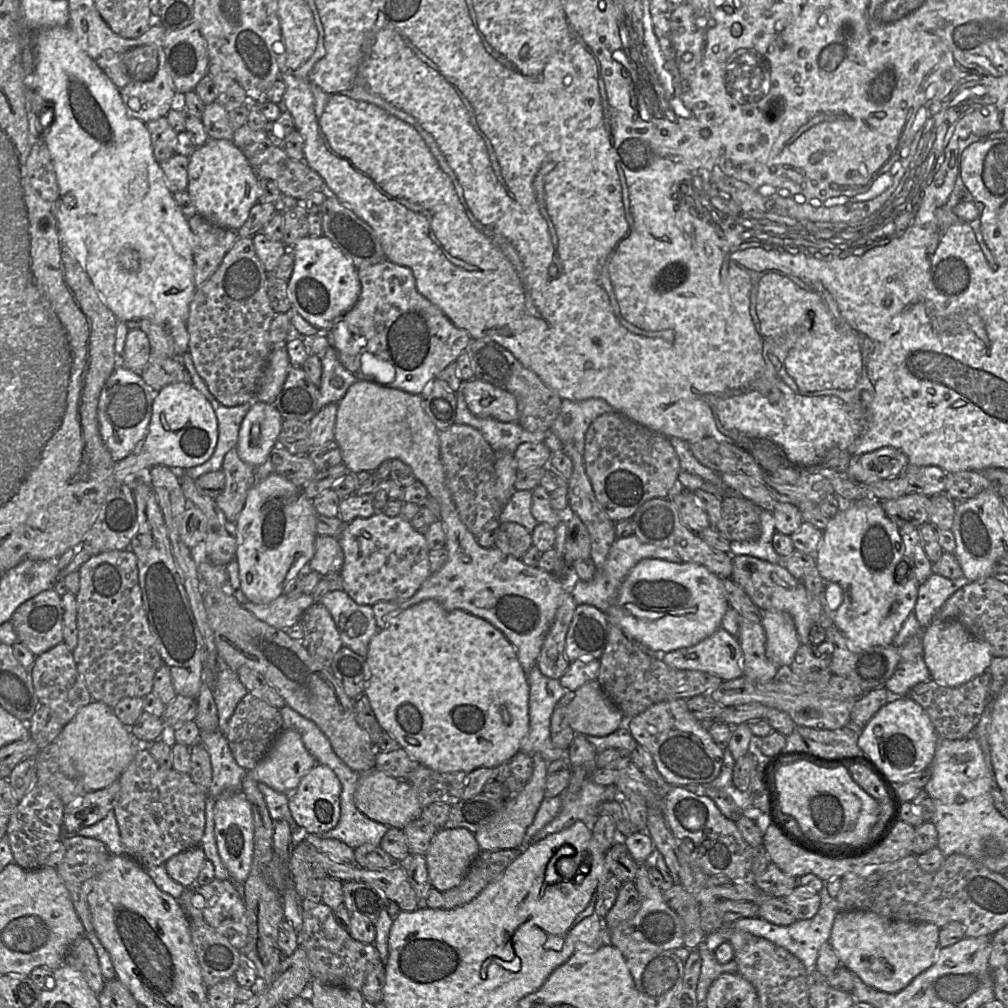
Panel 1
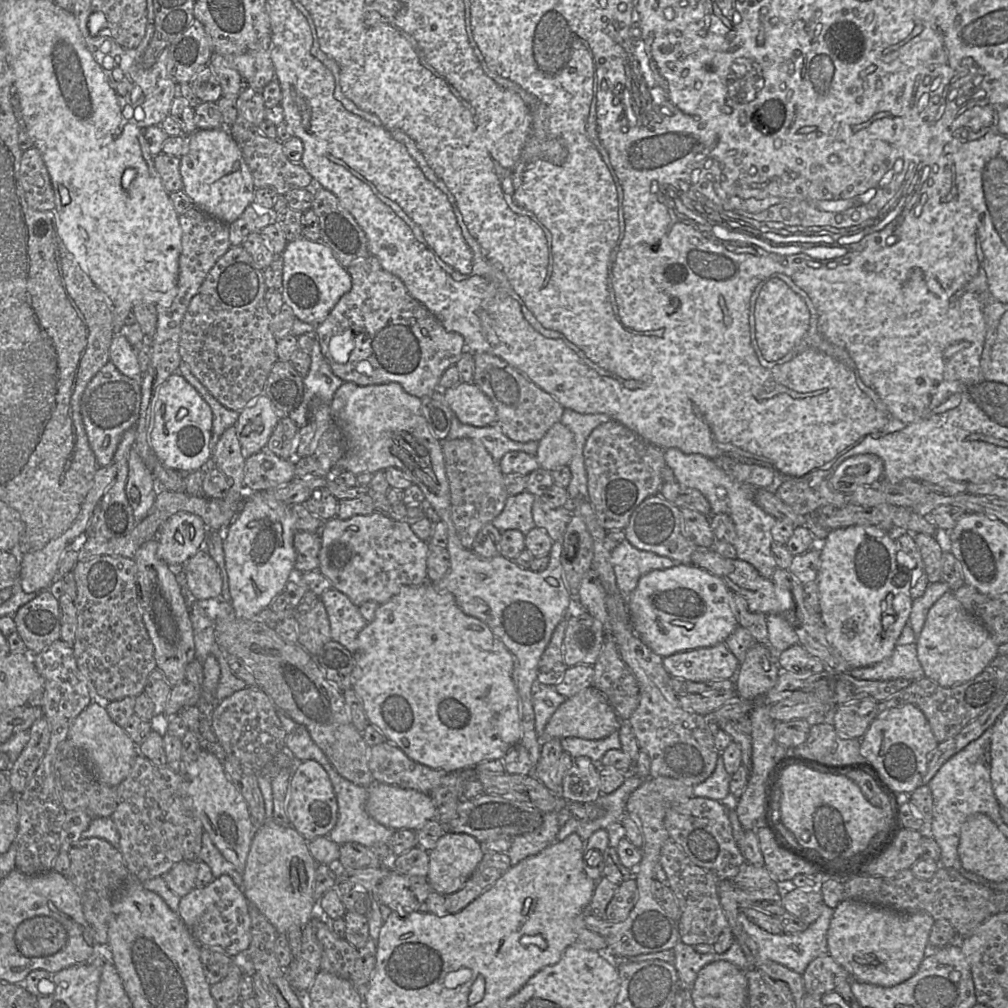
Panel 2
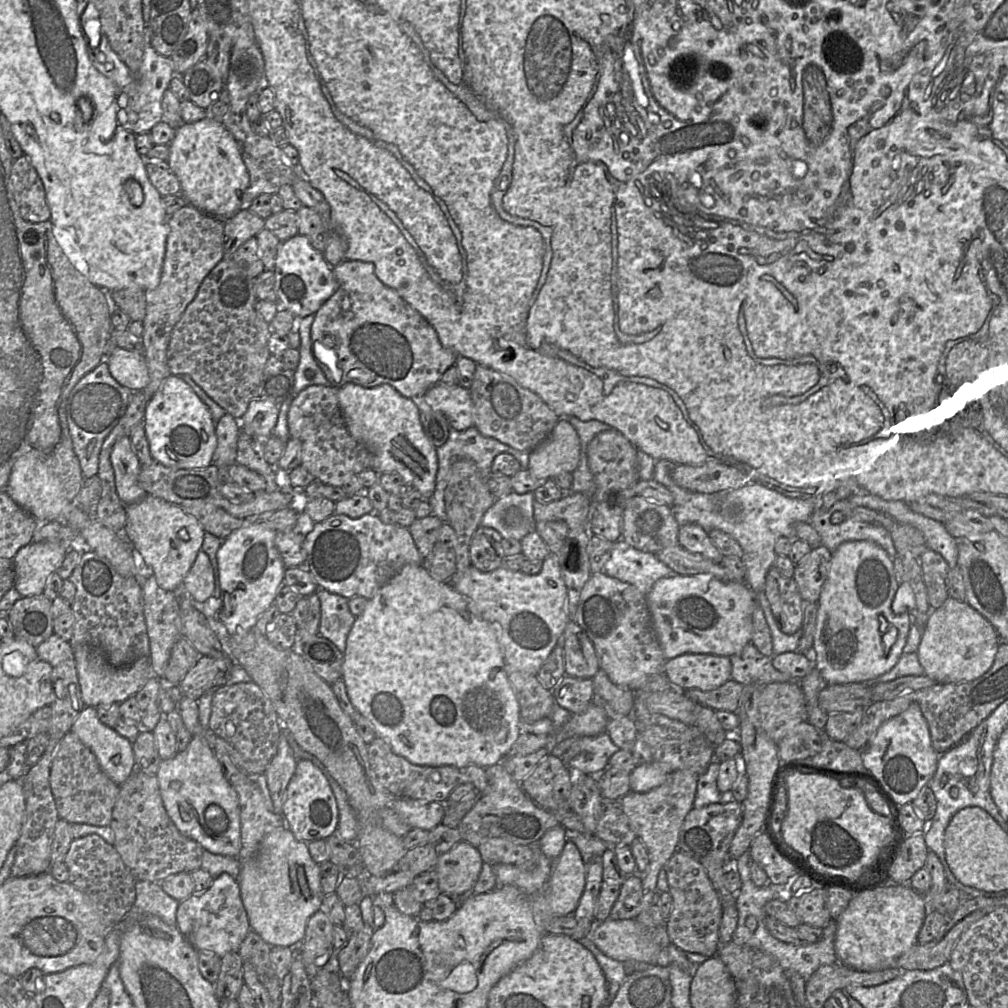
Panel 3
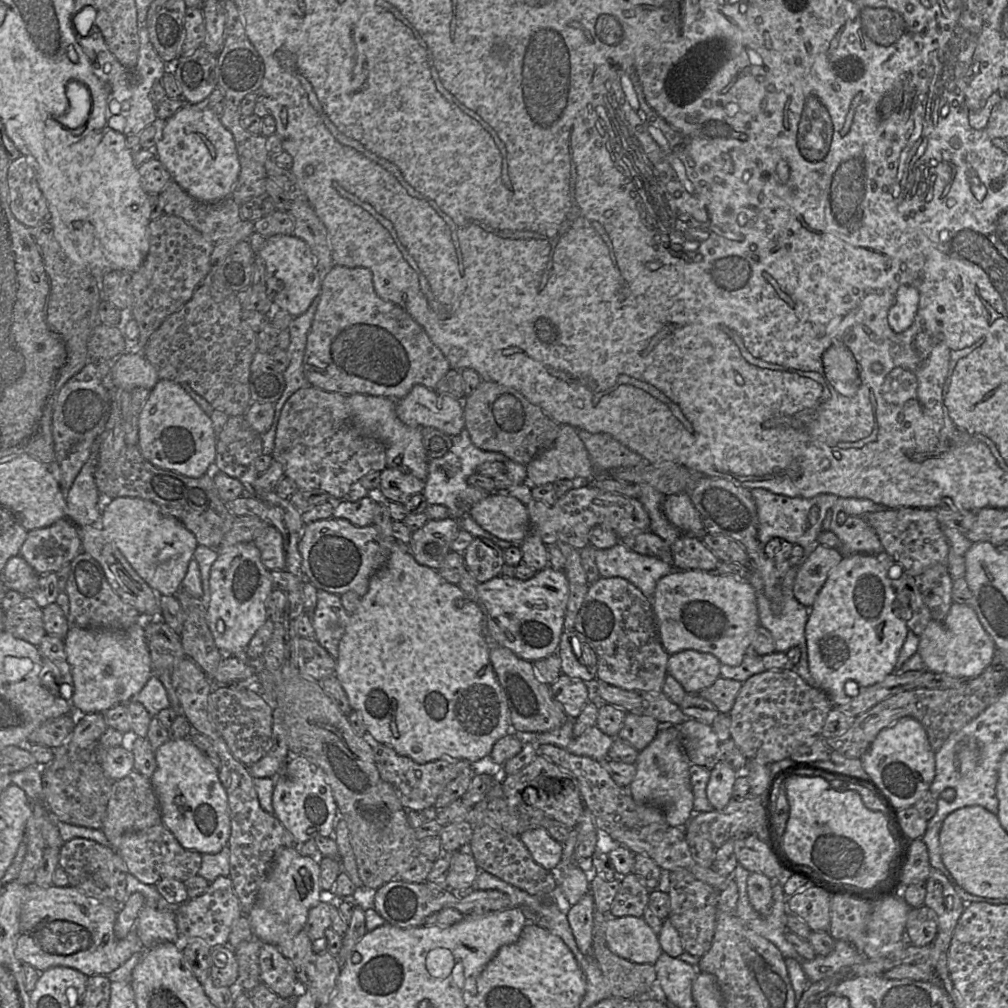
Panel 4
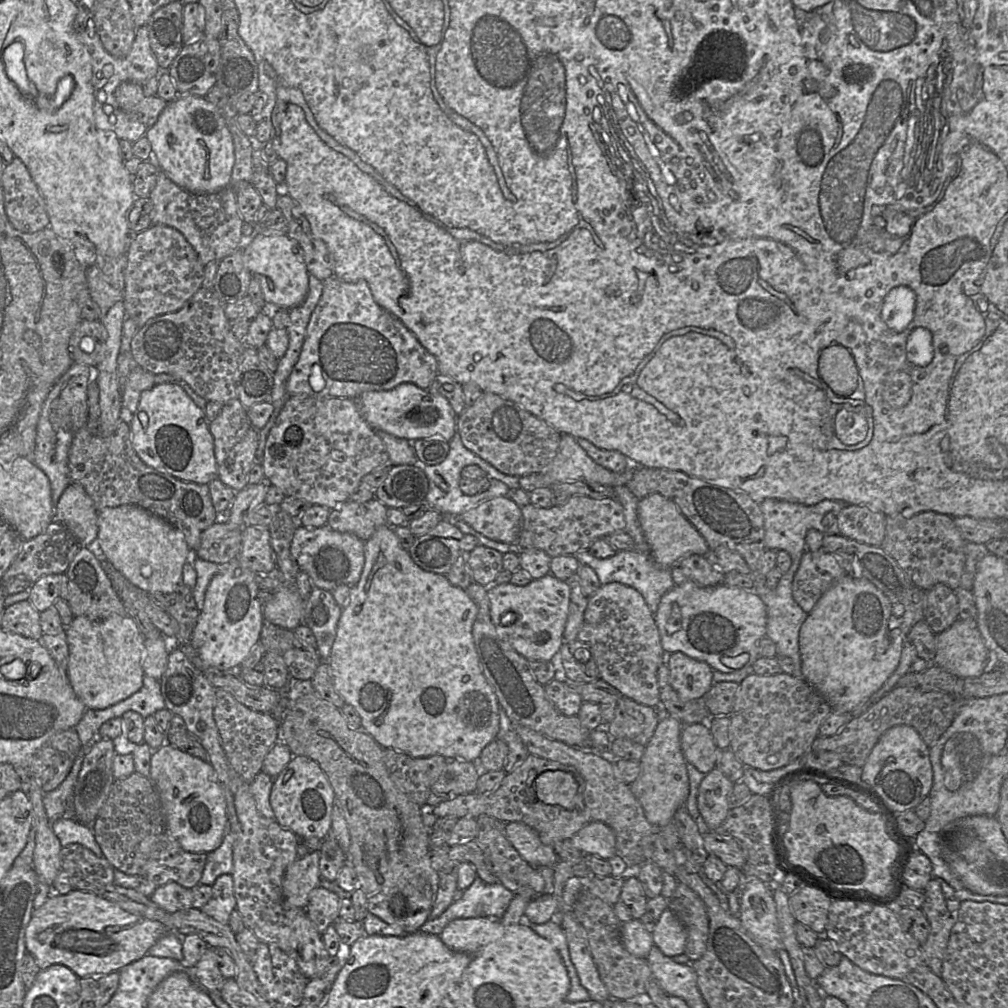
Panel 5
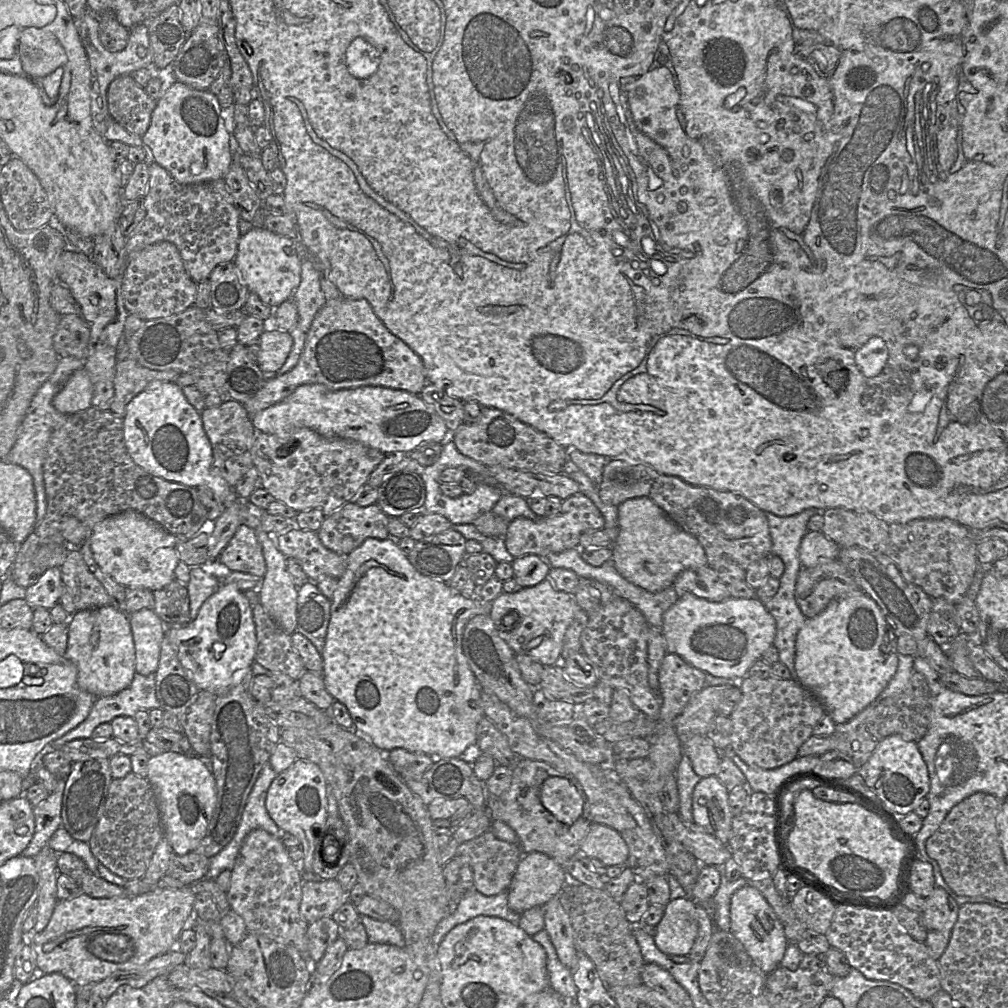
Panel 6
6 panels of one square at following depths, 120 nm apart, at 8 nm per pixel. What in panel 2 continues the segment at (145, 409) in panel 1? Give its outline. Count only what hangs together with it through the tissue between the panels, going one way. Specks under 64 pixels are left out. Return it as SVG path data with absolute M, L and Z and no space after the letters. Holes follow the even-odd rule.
M109 361L85 388L81 398L81 416L99 468L113 464L114 454L124 432L137 424L141 402L140 381L123 375Z

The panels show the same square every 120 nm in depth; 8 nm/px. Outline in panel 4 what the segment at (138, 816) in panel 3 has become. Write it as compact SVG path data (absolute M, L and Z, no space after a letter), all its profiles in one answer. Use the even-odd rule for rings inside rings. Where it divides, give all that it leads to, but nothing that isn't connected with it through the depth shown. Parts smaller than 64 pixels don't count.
M163 823L135 832L125 832L120 837L117 853L128 871L144 884L156 885L162 879L173 878L182 882L198 874L202 854L183 848Z

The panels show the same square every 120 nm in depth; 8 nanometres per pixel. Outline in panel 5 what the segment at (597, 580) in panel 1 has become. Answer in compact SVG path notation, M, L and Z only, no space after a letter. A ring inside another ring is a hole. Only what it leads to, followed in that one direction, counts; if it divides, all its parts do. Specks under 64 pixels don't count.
M650 548L649 553L635 550L617 551L614 556L604 559L596 558L590 555L588 550L584 550L575 554L575 557L580 564L588 565L596 572L602 585L618 582L637 590L654 615L657 612L661 597L675 585L671 576L671 568L657 566L650 556Z

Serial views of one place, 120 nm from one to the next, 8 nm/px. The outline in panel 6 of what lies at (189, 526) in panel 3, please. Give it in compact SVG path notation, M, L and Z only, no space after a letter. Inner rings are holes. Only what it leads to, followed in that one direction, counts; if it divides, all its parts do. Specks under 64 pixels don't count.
M133 510L105 518L93 527L90 536L90 547L97 565L104 573L126 588L143 588L155 591L174 581L174 571L180 562L176 546L177 542L172 534L143 514Z

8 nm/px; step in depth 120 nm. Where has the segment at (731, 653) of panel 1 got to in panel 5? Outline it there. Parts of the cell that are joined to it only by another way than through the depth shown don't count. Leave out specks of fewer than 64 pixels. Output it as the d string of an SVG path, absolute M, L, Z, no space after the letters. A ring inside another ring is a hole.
M682 652L668 654L669 686L682 701L701 699L713 684L713 670L706 662Z

